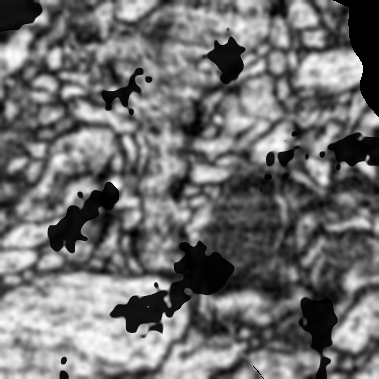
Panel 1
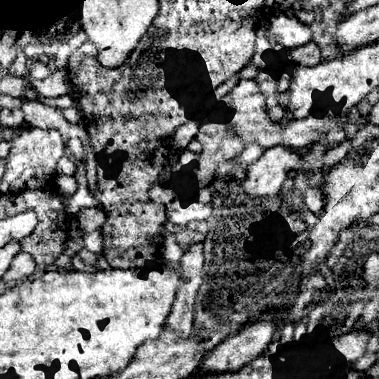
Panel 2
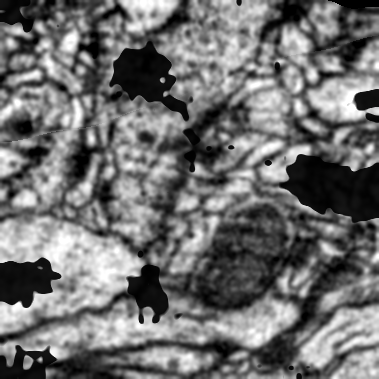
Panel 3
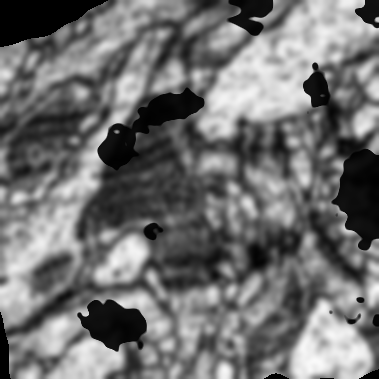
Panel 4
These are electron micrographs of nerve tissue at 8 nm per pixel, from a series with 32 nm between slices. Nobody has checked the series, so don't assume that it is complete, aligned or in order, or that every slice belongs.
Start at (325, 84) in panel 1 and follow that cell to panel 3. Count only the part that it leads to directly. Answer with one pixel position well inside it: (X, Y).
(346, 99)

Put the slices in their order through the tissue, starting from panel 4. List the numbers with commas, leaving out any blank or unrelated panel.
4, 2, 1, 3

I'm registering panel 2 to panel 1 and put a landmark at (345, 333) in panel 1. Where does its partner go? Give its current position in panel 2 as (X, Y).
(367, 320)

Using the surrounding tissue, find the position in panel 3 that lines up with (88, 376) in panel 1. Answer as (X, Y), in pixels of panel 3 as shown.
(33, 323)

